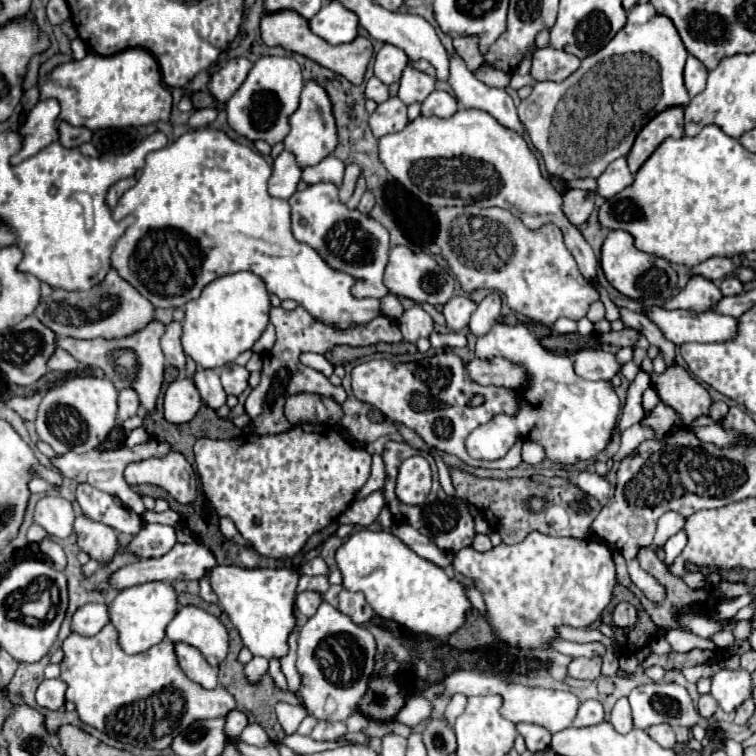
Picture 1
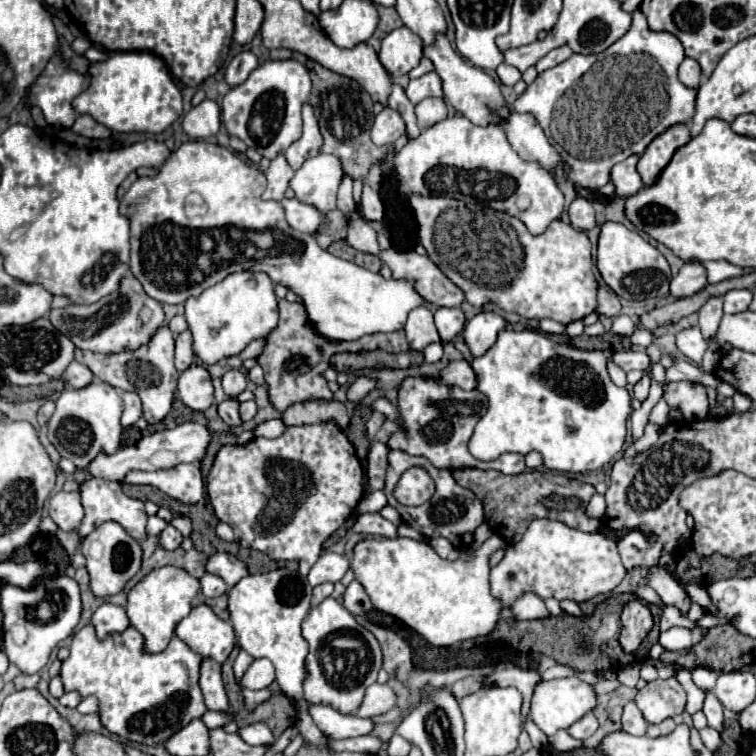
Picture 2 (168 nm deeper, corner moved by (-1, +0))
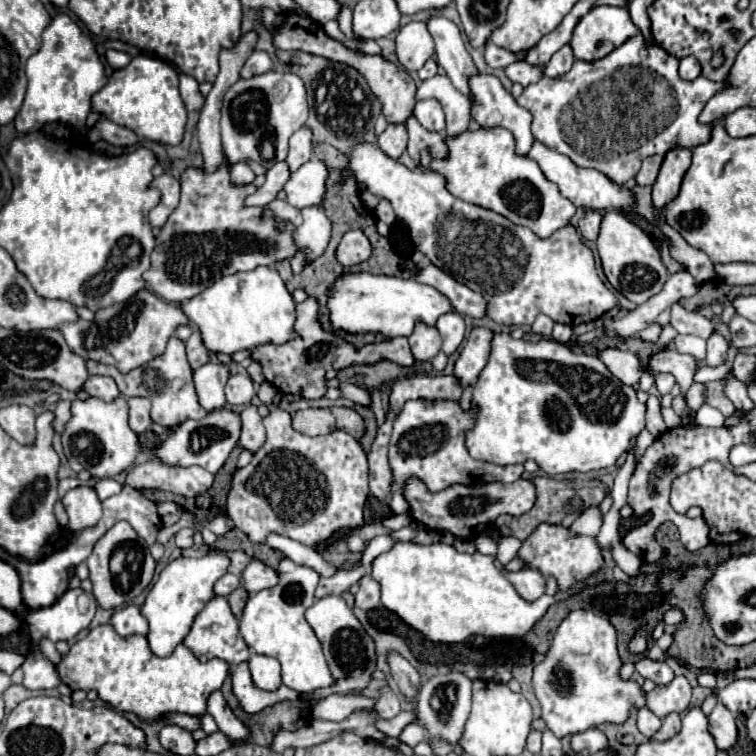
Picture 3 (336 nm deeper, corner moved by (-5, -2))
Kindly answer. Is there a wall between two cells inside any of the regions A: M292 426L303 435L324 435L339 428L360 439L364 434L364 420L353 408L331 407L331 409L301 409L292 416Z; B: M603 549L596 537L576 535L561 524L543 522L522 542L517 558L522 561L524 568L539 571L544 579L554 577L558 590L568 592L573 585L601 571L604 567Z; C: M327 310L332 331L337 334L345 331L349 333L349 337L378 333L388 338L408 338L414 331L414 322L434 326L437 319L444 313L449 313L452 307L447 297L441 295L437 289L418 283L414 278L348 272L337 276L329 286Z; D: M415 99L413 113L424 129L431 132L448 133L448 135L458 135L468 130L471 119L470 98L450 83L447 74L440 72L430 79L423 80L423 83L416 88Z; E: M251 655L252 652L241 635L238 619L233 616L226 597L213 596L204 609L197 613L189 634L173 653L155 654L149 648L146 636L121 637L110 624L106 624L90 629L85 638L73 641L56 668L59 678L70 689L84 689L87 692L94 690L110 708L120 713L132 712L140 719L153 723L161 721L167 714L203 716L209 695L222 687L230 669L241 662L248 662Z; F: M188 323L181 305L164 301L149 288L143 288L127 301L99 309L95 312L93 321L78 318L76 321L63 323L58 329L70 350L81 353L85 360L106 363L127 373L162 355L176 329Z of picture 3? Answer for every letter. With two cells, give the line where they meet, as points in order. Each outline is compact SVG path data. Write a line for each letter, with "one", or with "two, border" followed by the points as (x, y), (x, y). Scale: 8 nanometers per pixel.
A: one
B: one
C: one
D: two, border (416, 101), (424, 98), (434, 98), (442, 108), (447, 132)
E: two, border (181, 642), (200, 660), (220, 658), (231, 668)
F: one

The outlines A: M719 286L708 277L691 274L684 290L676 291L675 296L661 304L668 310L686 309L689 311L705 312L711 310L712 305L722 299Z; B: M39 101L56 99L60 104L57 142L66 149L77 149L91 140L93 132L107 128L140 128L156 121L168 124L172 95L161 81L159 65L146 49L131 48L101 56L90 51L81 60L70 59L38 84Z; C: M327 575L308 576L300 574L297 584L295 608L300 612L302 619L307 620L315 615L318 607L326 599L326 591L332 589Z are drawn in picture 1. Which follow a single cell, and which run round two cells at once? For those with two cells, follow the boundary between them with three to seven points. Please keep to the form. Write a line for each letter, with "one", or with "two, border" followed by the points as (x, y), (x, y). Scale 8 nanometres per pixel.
A: one
B: two, border (59, 122), (65, 120), (72, 125), (84, 126), (92, 132)
C: two, border (297, 594), (300, 591), (312, 590), (323, 599)

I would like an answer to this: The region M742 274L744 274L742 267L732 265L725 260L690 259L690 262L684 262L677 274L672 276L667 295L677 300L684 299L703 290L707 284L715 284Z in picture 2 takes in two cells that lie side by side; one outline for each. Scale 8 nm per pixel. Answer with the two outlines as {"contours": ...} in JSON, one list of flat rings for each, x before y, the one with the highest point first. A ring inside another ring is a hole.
{"contours":[[[690,259,690,262,700,263,706,271,707,284,715,284,725,279,738,277,744,274,742,267,732,265,725,260,720,261,698,261]],[[684,262,675,276,672,276,668,296,675,299,691,297,707,285,706,271,700,263]]]}

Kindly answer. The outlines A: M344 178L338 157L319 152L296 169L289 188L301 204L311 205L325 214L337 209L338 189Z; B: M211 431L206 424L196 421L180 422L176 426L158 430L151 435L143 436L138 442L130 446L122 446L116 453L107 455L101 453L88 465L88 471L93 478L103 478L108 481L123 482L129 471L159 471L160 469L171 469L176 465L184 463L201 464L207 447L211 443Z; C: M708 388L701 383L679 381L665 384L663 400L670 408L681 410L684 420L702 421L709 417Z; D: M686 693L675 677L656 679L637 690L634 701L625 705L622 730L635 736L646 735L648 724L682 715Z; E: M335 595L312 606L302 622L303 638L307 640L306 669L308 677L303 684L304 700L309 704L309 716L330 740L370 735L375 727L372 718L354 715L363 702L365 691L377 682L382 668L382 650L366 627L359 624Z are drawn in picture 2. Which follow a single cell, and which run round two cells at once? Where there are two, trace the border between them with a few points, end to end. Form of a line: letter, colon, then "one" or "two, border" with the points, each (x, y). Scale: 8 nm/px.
A: one
B: one
C: one
D: two, border (634, 701), (640, 712), (648, 723)
E: two, border (310, 704), (328, 704), (340, 712), (353, 714)

